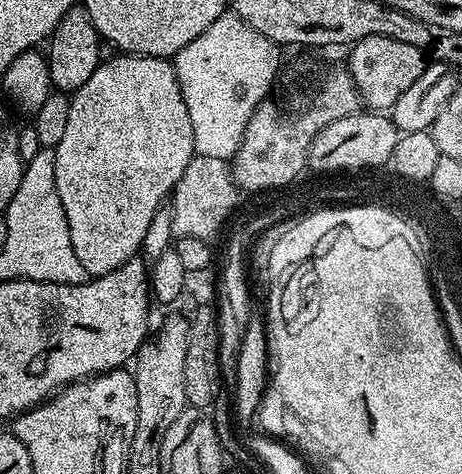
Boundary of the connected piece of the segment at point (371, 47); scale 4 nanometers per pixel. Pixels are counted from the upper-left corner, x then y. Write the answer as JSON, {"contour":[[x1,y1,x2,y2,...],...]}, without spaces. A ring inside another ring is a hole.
{"contour":[[368,36,349,47,348,54,350,78,363,103,374,112,389,111,403,92,415,80,420,80,428,65,428,59,420,48,412,48,412,44,400,44,400,40,392,40,388,36]]}

